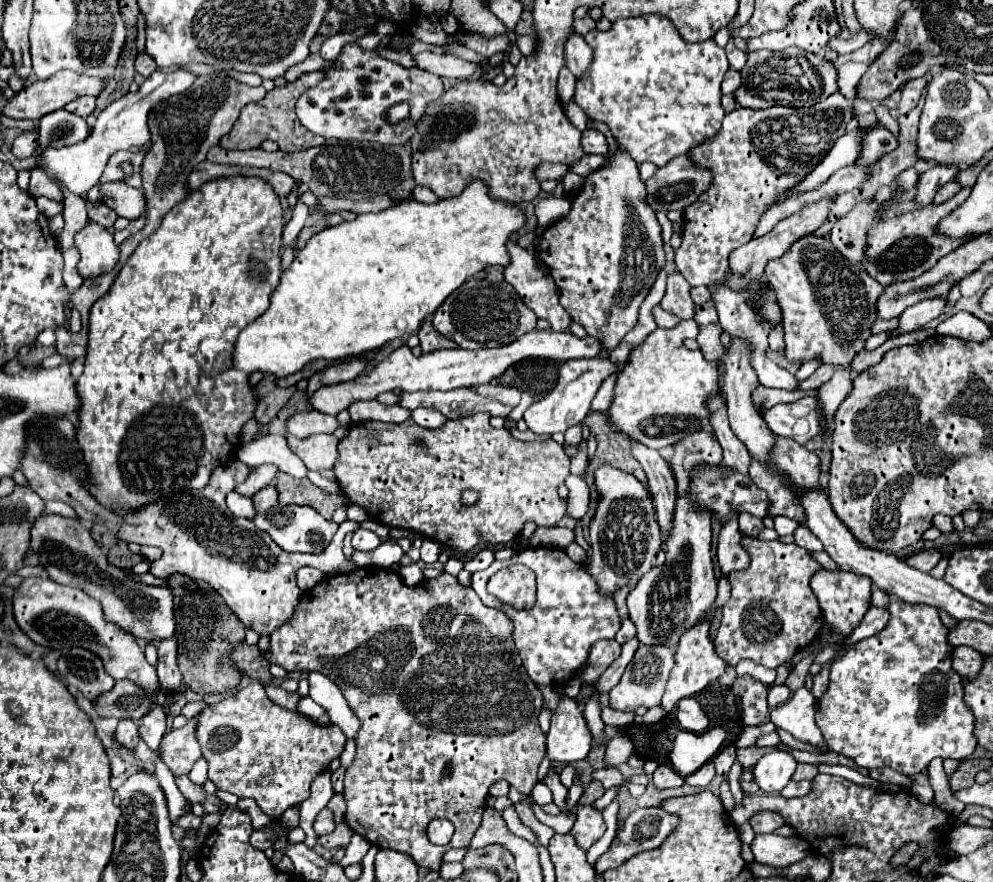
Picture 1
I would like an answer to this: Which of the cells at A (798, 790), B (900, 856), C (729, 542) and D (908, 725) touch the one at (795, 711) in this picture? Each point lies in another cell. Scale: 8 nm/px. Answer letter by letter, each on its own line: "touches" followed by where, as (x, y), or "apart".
A: apart
B: apart
C: apart
D: touches (819, 727)

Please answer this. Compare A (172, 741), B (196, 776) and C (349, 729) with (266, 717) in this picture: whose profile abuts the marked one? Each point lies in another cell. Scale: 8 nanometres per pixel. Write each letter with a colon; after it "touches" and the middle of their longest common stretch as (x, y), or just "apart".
A: touches (196, 738)
B: touches (208, 766)
C: touches (340, 729)

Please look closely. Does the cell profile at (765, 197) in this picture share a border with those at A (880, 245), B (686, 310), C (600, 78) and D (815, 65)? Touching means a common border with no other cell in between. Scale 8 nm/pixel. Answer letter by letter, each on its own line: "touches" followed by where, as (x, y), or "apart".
A: apart
B: touches (684, 277)
C: touches (709, 139)
D: touches (790, 106)

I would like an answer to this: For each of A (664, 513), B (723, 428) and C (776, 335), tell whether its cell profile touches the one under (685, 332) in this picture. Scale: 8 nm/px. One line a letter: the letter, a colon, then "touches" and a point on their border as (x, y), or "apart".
A: touches (643, 443)
B: touches (710, 409)
C: apart

